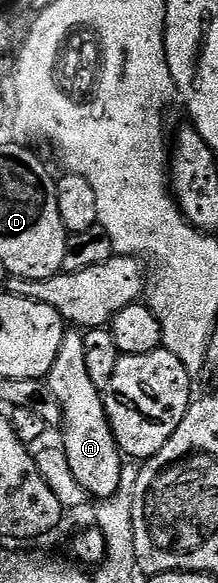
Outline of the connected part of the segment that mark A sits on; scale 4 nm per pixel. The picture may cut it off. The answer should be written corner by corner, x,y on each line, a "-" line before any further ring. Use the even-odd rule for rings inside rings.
81,331
66,332
63,343
59,345
59,355
51,363
47,378
51,395
59,399
65,442
63,448
71,465
71,474
86,489
93,499
104,499
119,491
123,454
117,446
109,416
105,410
102,390
95,387
91,374
87,372
87,343
85,333

